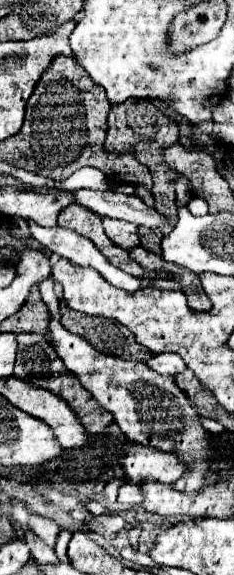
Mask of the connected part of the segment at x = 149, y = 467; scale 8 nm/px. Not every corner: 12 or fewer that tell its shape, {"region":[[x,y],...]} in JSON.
{"region":[[116,444],[128,452],[130,482],[172,484],[188,466],[174,454],[140,444]]}

